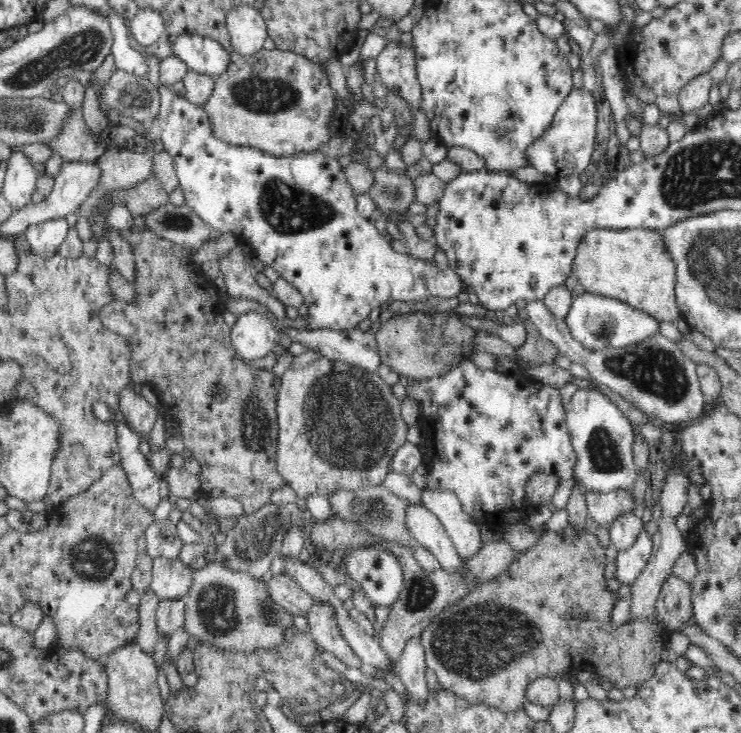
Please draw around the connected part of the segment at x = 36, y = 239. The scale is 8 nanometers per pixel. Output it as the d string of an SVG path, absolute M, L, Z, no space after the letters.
M62 217L30 225L24 235L30 243L32 252L45 258L59 253L60 245L68 231L68 222Z

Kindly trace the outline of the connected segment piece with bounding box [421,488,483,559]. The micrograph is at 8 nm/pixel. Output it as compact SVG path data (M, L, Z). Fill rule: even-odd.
M423 488L421 502L444 525L460 557L466 559L478 554L483 546L482 527L470 520L470 515L464 512L460 499L453 490Z

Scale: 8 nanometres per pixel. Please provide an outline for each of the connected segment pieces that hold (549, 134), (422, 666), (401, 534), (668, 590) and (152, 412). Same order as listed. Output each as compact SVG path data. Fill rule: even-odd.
M574 87L560 105L546 132L528 146L524 154L528 159L528 165L539 172L550 174L546 177L547 180L584 172L586 166L590 164L594 150L598 124L596 118L596 100L592 92Z
M410 638L406 648L398 660L397 668L399 679L403 682L408 694L414 698L426 698L428 685L426 685L427 664L425 663L425 650L420 638Z
M383 484L376 485L374 487L358 489L356 491L350 492L348 490L337 490L332 494L329 494L328 500L330 501L332 507L331 518L341 518L346 522L357 522L360 528L364 528L370 535L375 535L376 537L382 537L383 541L392 541L396 543L409 543L409 528L406 526L406 504L408 501L404 497L400 497L391 493Z
M673 574L668 576L655 602L654 612L661 619L662 626L669 626L674 633L680 633L682 626L694 623L694 613L690 609L690 583Z
M129 384L119 396L119 410L130 428L144 436L152 430L156 421L157 409L139 395L136 386Z

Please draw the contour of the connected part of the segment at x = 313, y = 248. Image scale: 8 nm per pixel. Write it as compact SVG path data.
M163 89L160 92L161 103L159 113L154 119L154 124L158 130L158 136L163 142L164 150L174 159L175 171L180 178L180 188L184 188L185 203L190 206L194 212L200 215L200 218L210 226L221 231L221 233L234 233L243 242L248 242L253 248L253 254L257 255L266 265L272 266L282 277L302 294L303 303L308 308L308 322L306 330L316 331L317 329L332 329L334 331L346 331L349 329L358 330L358 324L369 318L370 313L375 308L382 308L385 303L390 301L420 301L431 297L440 297L443 299L457 298L463 290L461 279L449 267L446 270L440 270L435 262L430 260L422 261L416 259L413 255L398 254L394 252L390 242L380 234L374 227L374 222L366 219L358 213L356 209L355 194L350 190L348 181L344 178L343 168L336 160L323 156L318 151L304 152L286 157L276 157L263 153L260 149L251 146L238 146L224 142L213 134L213 122L209 119L209 114L202 106L191 104L186 98L179 98L173 94L172 90Z

